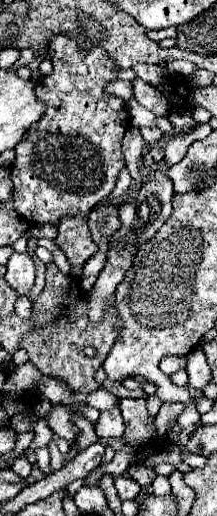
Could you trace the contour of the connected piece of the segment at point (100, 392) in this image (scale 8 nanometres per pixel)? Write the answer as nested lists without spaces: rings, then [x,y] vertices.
[[[97,389],[95,393],[89,393],[89,395],[75,393],[75,397],[73,397],[73,403],[85,403],[85,405],[91,405],[91,407],[95,407],[99,411],[111,409],[113,405],[117,405],[117,401],[119,399],[113,393],[105,391],[105,389]]]

